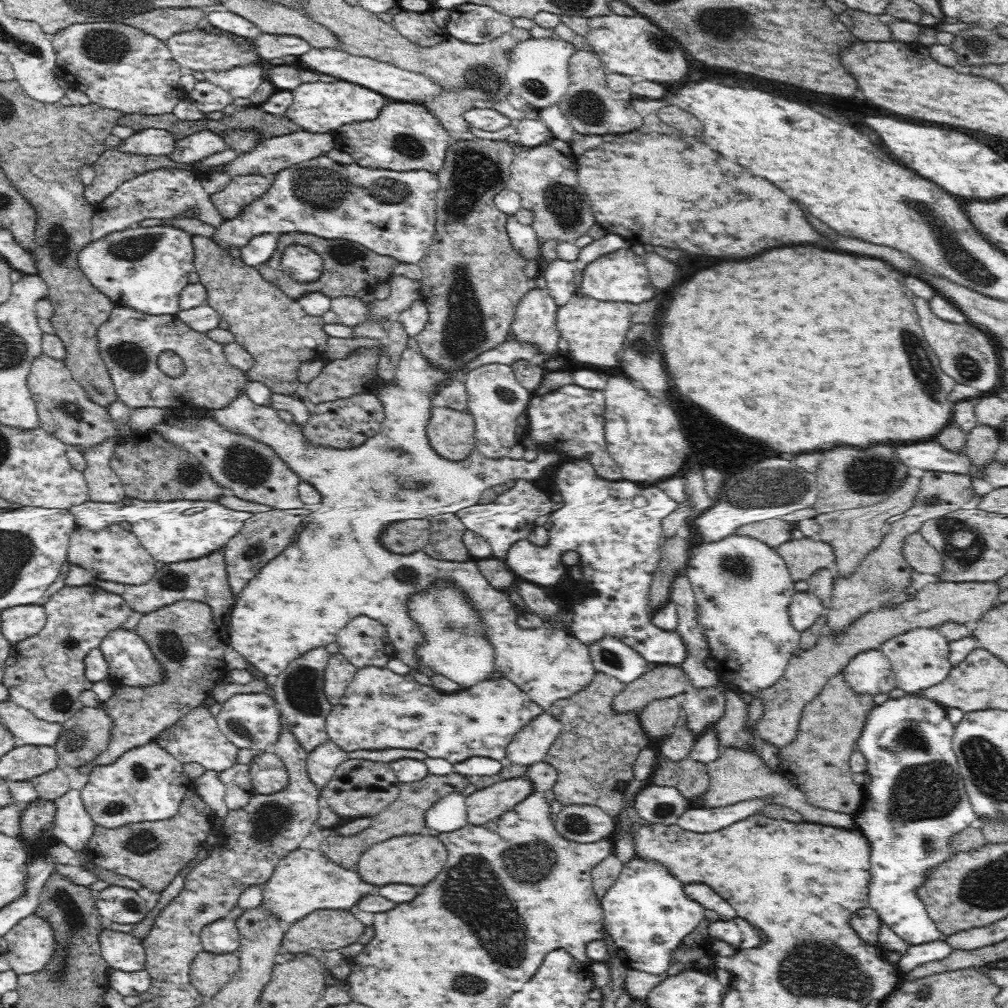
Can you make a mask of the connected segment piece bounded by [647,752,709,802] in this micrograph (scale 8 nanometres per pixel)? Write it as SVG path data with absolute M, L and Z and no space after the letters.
M658 752L656 764L647 784L676 787L690 802L702 798L708 790L707 763L694 761L688 756L678 762L666 759Z

